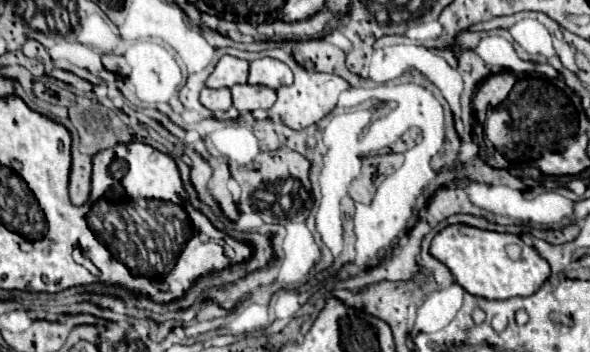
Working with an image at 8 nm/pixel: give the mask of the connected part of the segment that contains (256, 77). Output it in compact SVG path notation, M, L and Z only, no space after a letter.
M264 57L264 59L256 59L250 63L248 83L278 89L284 85L292 85L292 73L290 73L290 67L286 63Z

